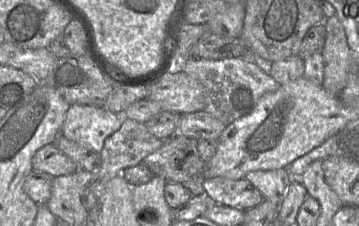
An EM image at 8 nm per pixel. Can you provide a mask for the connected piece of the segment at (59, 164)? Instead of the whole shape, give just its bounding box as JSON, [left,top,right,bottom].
[32,143,78,177]

